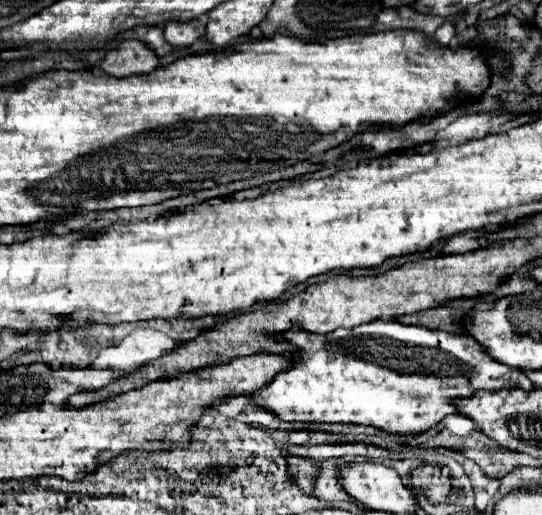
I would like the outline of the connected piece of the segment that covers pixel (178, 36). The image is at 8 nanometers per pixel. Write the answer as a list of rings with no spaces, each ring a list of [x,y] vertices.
[[[196,18],[194,22],[168,22],[164,28],[164,38],[176,48],[192,46],[204,36],[206,18]]]

